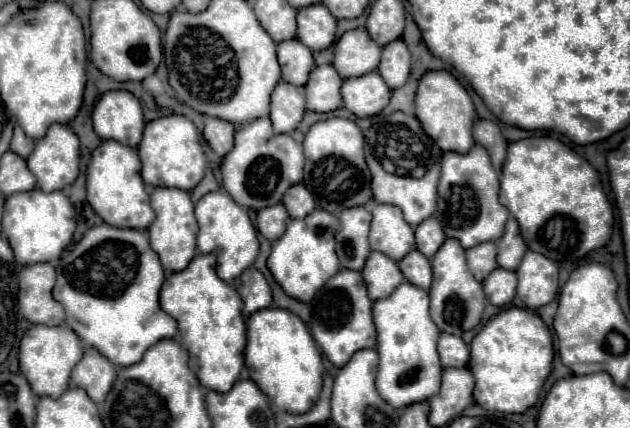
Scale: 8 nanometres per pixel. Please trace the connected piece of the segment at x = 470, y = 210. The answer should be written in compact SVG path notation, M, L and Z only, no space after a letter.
M474 145L466 155L444 153L442 175L438 183L438 209L434 217L438 217L438 221L442 223L444 233L458 239L464 249L470 249L484 241L498 241L508 219L508 209L500 205L498 191L498 175L482 145Z

